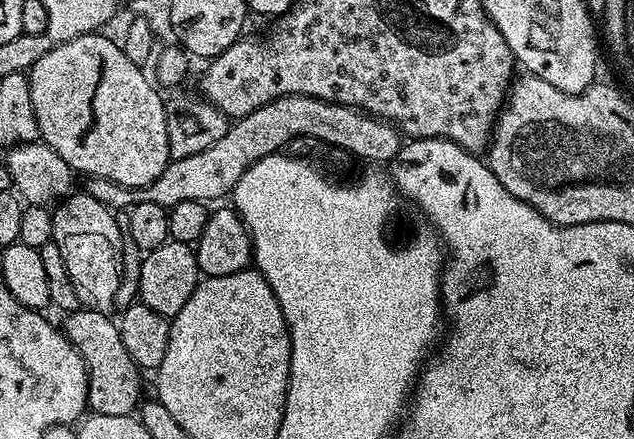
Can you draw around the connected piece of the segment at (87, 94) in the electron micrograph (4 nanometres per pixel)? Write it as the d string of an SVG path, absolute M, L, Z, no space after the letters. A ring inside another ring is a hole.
M101 32L89 33L57 42L52 50L36 60L28 70L32 111L36 111L41 140L60 155L75 174L86 173L87 178L107 177L112 183L120 183L129 189L145 189L160 179L172 160L166 101L157 93L155 82L142 74L137 60L126 55L118 41L102 36Z

